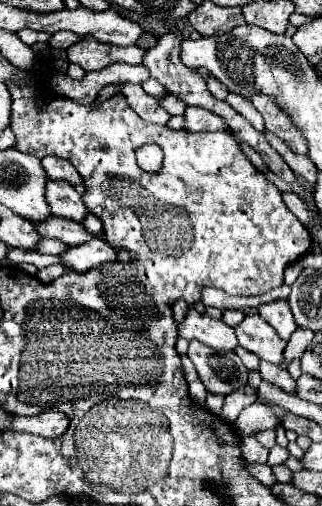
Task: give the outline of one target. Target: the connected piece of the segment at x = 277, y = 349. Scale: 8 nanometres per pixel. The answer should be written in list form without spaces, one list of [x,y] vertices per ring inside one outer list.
[[[248,314],[242,320],[242,324],[238,324],[234,330],[242,348],[246,348],[248,352],[256,354],[260,360],[266,360],[270,364],[276,366],[284,364],[282,354],[286,348],[286,340],[282,340],[276,334],[276,330],[258,314]]]

